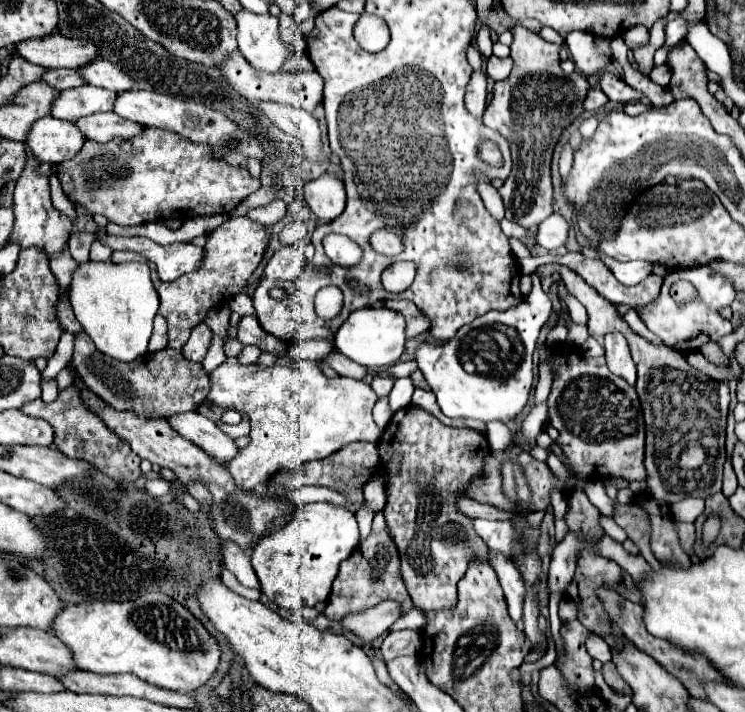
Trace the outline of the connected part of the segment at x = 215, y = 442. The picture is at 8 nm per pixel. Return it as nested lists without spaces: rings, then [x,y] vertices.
[[[190,411],[190,413],[176,413],[176,415],[168,417],[168,423],[182,437],[186,437],[192,443],[196,443],[208,455],[218,459],[218,463],[226,463],[238,453],[236,443],[230,437],[226,437],[216,427],[214,421],[210,421],[208,417],[204,417],[200,413],[194,413],[194,411]]]

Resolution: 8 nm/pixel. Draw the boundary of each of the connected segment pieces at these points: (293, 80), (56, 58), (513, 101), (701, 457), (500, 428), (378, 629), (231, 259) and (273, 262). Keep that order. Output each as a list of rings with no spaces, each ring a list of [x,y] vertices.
[[[236,51],[232,57],[228,57],[228,61],[222,65],[220,69],[224,73],[224,77],[228,79],[228,83],[244,97],[252,99],[252,101],[272,101],[272,103],[280,103],[280,105],[290,105],[290,107],[300,107],[306,109],[310,113],[314,113],[314,109],[322,103],[322,87],[324,81],[316,71],[300,71],[300,73],[260,73],[254,71],[248,61]]]
[[[58,31],[34,41],[20,41],[20,45],[16,45],[14,49],[26,61],[50,69],[76,69],[96,59],[98,53],[92,41],[68,39]]]
[[[522,25],[512,27],[512,33],[514,43],[510,45],[510,57],[514,67],[508,79],[496,81],[492,101],[484,113],[484,125],[498,131],[510,143],[512,151],[512,173],[498,189],[504,199],[506,219],[528,231],[536,231],[536,227],[554,213],[554,189],[550,179],[552,151],[562,131],[584,113],[590,83],[580,71],[564,75],[558,57],[560,45],[540,39]]]
[[[541,265],[535,273],[541,278],[557,270],[562,275],[568,291],[588,311],[588,333],[590,337],[604,337],[608,333],[624,333],[630,345],[630,355],[638,367],[636,391],[642,403],[646,419],[646,485],[648,493],[660,501],[682,501],[686,497],[706,499],[722,491],[722,465],[726,459],[724,437],[726,437],[726,415],[728,415],[728,385],[712,381],[704,373],[696,371],[680,353],[654,345],[640,337],[616,311],[606,297],[600,297],[596,289],[588,287],[584,279],[572,273],[566,266]]]
[[[502,421],[488,423],[488,443],[492,449],[506,449],[510,439],[512,439],[512,433]]]
[[[382,601],[364,613],[348,615],[342,621],[342,627],[364,641],[374,641],[382,637],[382,633],[386,633],[386,629],[390,629],[402,615],[404,611],[400,609],[398,601]]]
[[[232,217],[208,235],[206,245],[204,245],[204,261],[200,263],[200,269],[196,269],[196,273],[182,275],[172,283],[160,281],[157,271],[155,272],[156,266],[139,253],[114,251],[112,263],[146,262],[152,267],[152,283],[160,297],[158,313],[168,321],[168,337],[170,337],[168,347],[180,349],[188,341],[190,331],[198,323],[204,321],[204,317],[208,315],[208,309],[212,309],[220,303],[226,303],[226,299],[234,297],[236,293],[240,293],[246,287],[250,275],[262,261],[268,239],[270,239],[270,233],[266,227],[250,221],[248,217]]]
[[[298,245],[280,247],[264,269],[264,277],[274,281],[294,281],[304,267],[304,255]]]

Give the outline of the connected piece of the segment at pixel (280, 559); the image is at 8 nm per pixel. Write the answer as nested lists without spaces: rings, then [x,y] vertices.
[[[310,503],[284,529],[264,537],[250,553],[250,561],[260,579],[262,593],[274,605],[290,611],[314,607],[328,599],[338,567],[356,549],[358,539],[358,523],[352,511],[332,503]]]

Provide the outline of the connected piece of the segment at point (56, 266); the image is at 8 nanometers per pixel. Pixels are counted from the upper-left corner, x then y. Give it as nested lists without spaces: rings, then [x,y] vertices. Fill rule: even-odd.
[[[64,249],[62,253],[58,253],[58,255],[54,255],[54,257],[50,259],[50,267],[52,267],[52,273],[56,275],[56,279],[60,281],[60,295],[62,295],[64,289],[70,285],[72,273],[76,271],[78,263],[70,257],[68,249]]]

